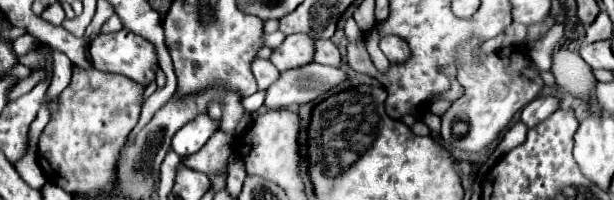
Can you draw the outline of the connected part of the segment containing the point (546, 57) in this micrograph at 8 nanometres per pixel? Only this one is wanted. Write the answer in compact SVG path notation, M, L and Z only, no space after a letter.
M558 23L538 43L532 45L530 57L540 67L540 71L548 71L552 67L552 53L556 49L558 41L562 39L562 35L564 35L564 23Z

